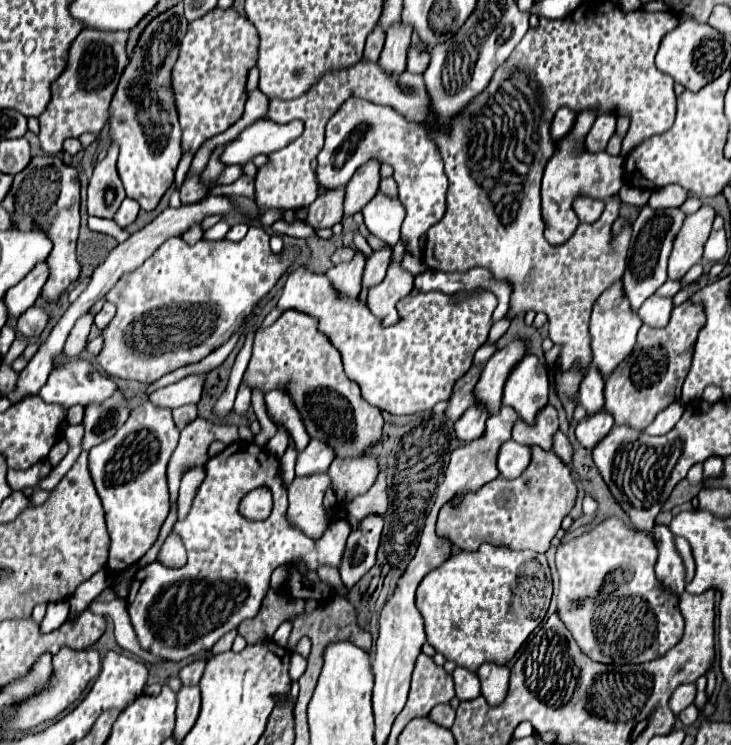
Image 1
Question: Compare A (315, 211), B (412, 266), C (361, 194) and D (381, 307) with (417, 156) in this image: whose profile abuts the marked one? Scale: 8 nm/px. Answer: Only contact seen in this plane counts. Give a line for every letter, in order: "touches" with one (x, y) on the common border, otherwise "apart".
A: touches (336, 188)
B: touches (412, 254)
C: touches (361, 165)
D: touches (403, 242)

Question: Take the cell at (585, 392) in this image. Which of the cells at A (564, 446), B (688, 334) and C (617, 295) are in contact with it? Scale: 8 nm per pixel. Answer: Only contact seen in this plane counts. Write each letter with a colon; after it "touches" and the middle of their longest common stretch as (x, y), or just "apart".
A: apart
B: touches (602, 395)
C: touches (599, 371)

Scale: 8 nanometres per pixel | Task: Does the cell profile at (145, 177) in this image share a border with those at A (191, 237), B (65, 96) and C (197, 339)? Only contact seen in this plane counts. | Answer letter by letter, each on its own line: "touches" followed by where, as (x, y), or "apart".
A: apart
B: touches (115, 91)
C: apart

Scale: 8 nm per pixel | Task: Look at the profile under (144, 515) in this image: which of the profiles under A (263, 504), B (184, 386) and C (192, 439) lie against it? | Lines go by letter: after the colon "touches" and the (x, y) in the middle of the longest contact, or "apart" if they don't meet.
A: apart
B: touches (155, 404)
C: touches (167, 465)

